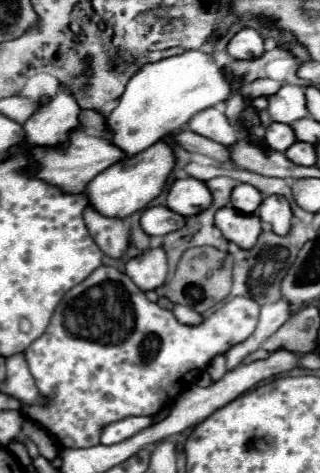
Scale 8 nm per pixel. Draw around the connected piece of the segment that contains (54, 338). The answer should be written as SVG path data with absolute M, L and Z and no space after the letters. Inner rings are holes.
M101 265L83 283L65 293L47 331L27 347L25 361L39 393L47 399L47 403L23 405L21 413L47 429L57 439L61 449L97 445L109 423L125 417L153 417L163 407L171 405L179 391L193 383L217 353L225 353L233 345L245 341L255 331L257 321L259 305L245 297L233 297L213 315L205 317L201 325L181 325L171 311L151 303L125 273L115 267Z

